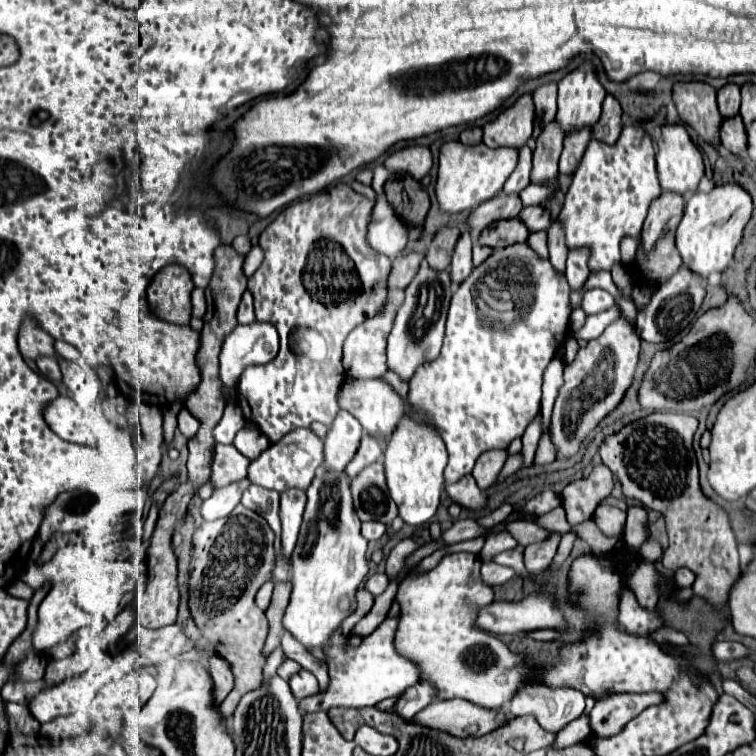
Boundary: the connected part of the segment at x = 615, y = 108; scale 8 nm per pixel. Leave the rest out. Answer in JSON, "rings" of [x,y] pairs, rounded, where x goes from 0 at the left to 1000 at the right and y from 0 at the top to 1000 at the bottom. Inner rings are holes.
{"rings":[[[803,127],[798,135],[798,148],[784,169],[784,180],[806,193],[811,193],[821,177],[824,169],[824,156],[821,156],[821,140],[811,127]]]}

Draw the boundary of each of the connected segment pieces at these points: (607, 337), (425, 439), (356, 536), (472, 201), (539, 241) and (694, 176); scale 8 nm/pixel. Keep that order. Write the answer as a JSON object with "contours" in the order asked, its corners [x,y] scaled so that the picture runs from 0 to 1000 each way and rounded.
{"contours":[[[[827,421],[806,429],[800,439],[779,450],[774,460],[766,460],[761,476],[747,484],[745,511],[739,513],[739,524],[734,529],[731,550],[729,550],[729,585],[734,598],[745,606],[755,606],[766,598],[771,582],[792,563],[792,558],[808,548],[827,526],[832,511],[840,503],[840,489],[845,479],[845,447],[840,434],[835,434]]],[[[533,550],[520,579],[509,593],[509,632],[515,653],[528,672],[528,685],[541,696],[557,696],[573,685],[586,651],[586,619],[591,616],[591,595],[575,566],[546,561]]],[[[422,624],[414,632],[414,640],[406,646],[406,672],[401,680],[401,693],[396,704],[393,722],[385,735],[385,791],[374,815],[374,831],[403,854],[406,862],[414,857],[435,857],[438,841],[464,815],[472,804],[472,780],[488,762],[485,741],[485,714],[478,709],[478,690],[467,672],[462,632],[456,624]]],[[[591,188],[583,196],[581,204],[581,228],[578,228],[578,243],[575,257],[583,280],[604,283],[604,280],[623,280],[636,267],[649,265],[657,259],[679,228],[684,217],[684,198],[679,196],[642,196],[642,190],[631,193],[612,193],[610,188]]],[[[724,306],[701,308],[697,317],[698,324],[709,333],[709,336],[717,341],[726,341],[725,325],[724,325]]],[[[882,164],[874,169],[872,185],[869,185],[869,228],[872,228],[872,241],[877,254],[890,254],[898,259],[909,259],[922,251],[925,238],[930,235],[930,209],[925,196],[914,188],[906,167],[898,164]]]]}

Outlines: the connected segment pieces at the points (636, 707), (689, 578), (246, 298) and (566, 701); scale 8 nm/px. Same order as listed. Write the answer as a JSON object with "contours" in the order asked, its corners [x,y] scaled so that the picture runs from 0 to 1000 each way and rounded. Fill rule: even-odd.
{"contours":[[[[874,915],[858,918],[806,918],[792,926],[782,939],[782,963],[787,974],[803,976],[816,971],[832,952],[858,934],[877,931],[880,921]]],[[[907,750],[898,751],[893,757],[894,771],[898,776],[913,776],[919,767],[917,757]]],[[[329,386],[321,389],[316,410],[313,410],[313,426],[316,429],[332,429],[337,426],[337,415],[335,415],[335,392]]],[[[702,897],[694,899],[673,931],[676,947],[705,944],[721,966],[739,968],[747,958],[771,944],[774,921],[758,910],[726,910],[716,899]]]]}

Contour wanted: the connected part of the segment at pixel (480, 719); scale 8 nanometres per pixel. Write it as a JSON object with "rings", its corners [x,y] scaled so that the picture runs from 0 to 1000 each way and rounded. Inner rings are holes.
{"rings":[[[575,926],[565,937],[560,937],[549,950],[549,955],[562,958],[567,963],[589,966],[599,974],[642,974],[665,958],[671,958],[671,947],[665,939],[644,939],[636,934],[626,934],[618,926]]]}

